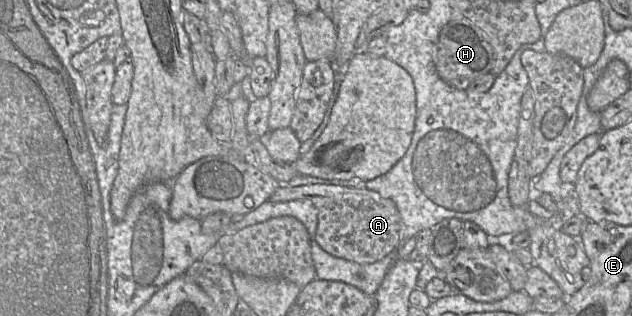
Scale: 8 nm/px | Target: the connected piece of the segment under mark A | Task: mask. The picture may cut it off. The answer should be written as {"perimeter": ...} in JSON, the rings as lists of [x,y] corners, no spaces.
{"perimeter":[[[281,184],[269,202],[310,200],[318,211],[315,241],[327,253],[359,264],[382,260],[400,245],[401,217],[395,203],[377,192],[330,184],[291,187]]]}

